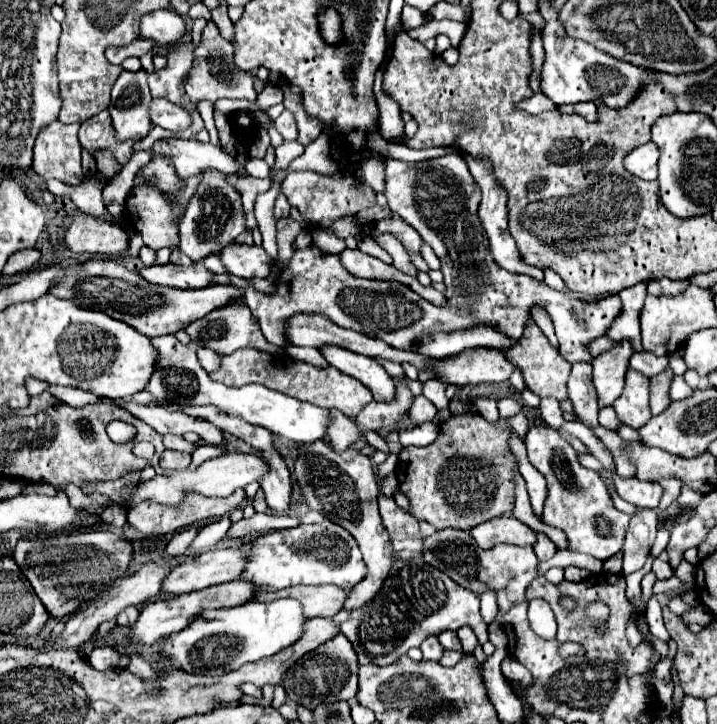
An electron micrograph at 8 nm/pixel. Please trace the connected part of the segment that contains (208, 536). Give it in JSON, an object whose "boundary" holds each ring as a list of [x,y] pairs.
{"boundary":[[[222,516],[222,518],[214,520],[212,524],[204,526],[202,532],[196,536],[196,540],[188,546],[186,554],[202,554],[202,552],[216,548],[216,544],[226,536],[230,526],[232,526],[232,520],[228,516]]]}

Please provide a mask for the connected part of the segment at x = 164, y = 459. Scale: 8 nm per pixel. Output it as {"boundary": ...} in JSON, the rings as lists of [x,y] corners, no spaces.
{"boundary":[[[164,450],[164,454],[160,456],[160,468],[162,470],[178,470],[178,468],[188,468],[192,462],[192,456],[186,452],[178,452],[178,450]]]}

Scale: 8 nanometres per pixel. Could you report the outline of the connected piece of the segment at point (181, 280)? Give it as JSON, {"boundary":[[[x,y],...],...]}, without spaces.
{"boundary":[[[198,262],[194,268],[184,268],[176,264],[164,264],[164,266],[146,266],[138,270],[146,282],[156,286],[170,286],[170,288],[204,288],[210,284],[212,274],[204,268],[202,262]]]}

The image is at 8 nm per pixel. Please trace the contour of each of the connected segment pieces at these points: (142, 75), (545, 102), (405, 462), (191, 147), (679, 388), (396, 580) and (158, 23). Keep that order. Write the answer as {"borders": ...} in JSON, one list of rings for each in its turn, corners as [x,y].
{"borders":[[[[124,70],[112,88],[110,114],[120,140],[132,136],[146,136],[152,128],[148,118],[148,104],[152,100],[148,88],[148,72]]],[[[542,92],[534,94],[530,100],[522,102],[520,104],[524,110],[528,110],[530,114],[542,114],[542,112],[548,112],[548,110],[556,110],[556,104]]],[[[520,412],[512,416],[510,420],[498,420],[496,424],[488,424],[482,416],[450,416],[448,422],[440,426],[438,438],[424,448],[404,448],[400,454],[400,464],[396,470],[398,476],[398,492],[402,492],[410,502],[410,514],[416,516],[416,520],[424,520],[432,524],[436,530],[442,528],[460,528],[468,530],[476,524],[482,524],[494,516],[502,516],[514,508],[514,468],[518,466],[516,458],[510,452],[508,436],[510,430],[526,436],[530,428],[528,418]]],[[[168,138],[158,140],[150,148],[152,156],[166,156],[172,160],[174,170],[180,180],[188,180],[194,174],[200,174],[204,168],[216,168],[224,174],[234,174],[238,170],[238,164],[232,156],[228,156],[220,146],[204,144],[194,138],[180,140],[180,138]]],[[[674,376],[672,384],[670,384],[670,400],[684,400],[688,396],[692,396],[692,388],[682,380],[682,376]]],[[[394,558],[394,568],[378,596],[362,608],[350,610],[340,630],[352,642],[360,664],[386,666],[396,662],[410,648],[420,646],[428,636],[438,636],[444,630],[458,630],[462,626],[470,626],[478,642],[484,644],[488,640],[488,626],[480,614],[480,598],[420,558]]],[[[154,10],[140,16],[140,36],[158,44],[174,44],[186,32],[186,22],[174,10]]]]}

